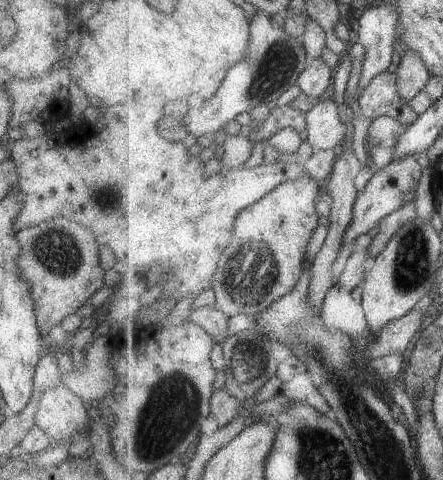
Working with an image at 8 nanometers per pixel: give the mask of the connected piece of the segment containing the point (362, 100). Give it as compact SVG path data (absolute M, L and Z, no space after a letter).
M384 71L372 80L356 98L362 108L364 118L377 119L382 115L397 118L408 126L414 124L419 114L399 93L398 75Z

